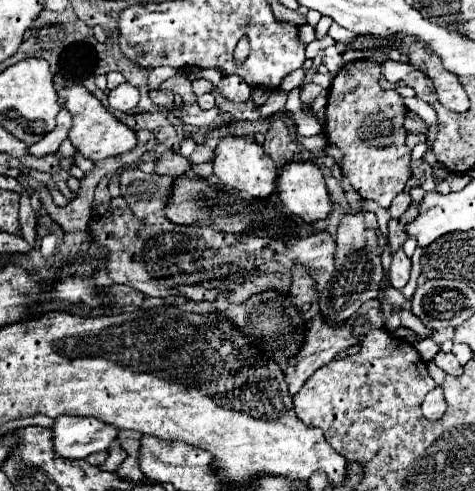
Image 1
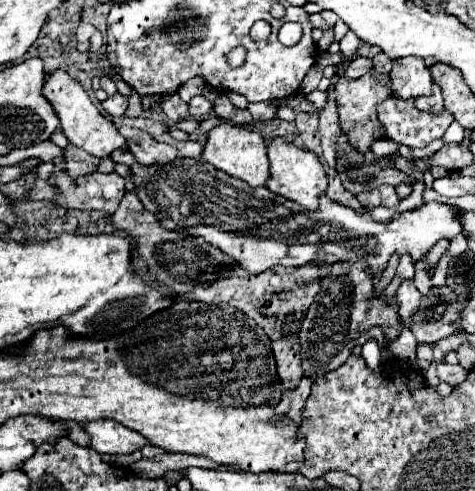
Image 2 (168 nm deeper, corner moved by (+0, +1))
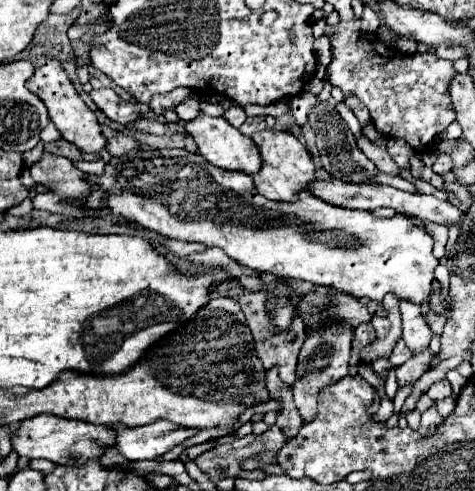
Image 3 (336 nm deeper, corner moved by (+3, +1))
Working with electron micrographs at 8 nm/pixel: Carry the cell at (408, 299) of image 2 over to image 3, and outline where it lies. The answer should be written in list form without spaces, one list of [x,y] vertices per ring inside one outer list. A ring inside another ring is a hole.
[[[401,300],[399,302],[401,316],[403,316],[403,340],[411,352],[419,352],[429,346],[431,340],[431,328],[425,324],[421,308],[413,302]]]

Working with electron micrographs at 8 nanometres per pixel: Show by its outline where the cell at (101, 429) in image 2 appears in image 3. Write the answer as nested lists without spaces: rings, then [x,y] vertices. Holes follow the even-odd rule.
[[[159,420],[141,428],[127,428],[123,424],[113,426],[115,448],[127,460],[155,460],[183,440],[183,428]]]

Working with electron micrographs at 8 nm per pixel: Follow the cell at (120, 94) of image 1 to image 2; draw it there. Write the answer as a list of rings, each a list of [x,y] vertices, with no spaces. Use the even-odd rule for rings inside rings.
[[[122,94],[108,96],[108,98],[102,102],[102,108],[104,108],[110,116],[124,116],[124,112],[126,112],[126,108],[128,108],[128,98],[124,98]]]

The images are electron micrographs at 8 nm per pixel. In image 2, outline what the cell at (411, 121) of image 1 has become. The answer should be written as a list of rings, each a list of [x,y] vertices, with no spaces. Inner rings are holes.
[[[388,96],[376,106],[376,110],[388,138],[410,148],[422,148],[432,140],[442,138],[454,122],[454,116],[448,110],[438,114],[418,110],[412,98],[402,100],[398,96]]]

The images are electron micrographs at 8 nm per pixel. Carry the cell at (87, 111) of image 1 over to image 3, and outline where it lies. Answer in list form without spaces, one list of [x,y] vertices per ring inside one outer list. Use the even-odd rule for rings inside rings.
[[[43,58],[39,62],[39,66],[35,68],[35,74],[31,76],[31,80],[27,82],[27,88],[37,94],[43,104],[49,110],[49,118],[51,122],[57,126],[57,130],[61,132],[61,136],[69,142],[73,142],[81,152],[93,152],[99,154],[101,150],[107,148],[107,138],[101,132],[101,124],[97,122],[95,114],[89,110],[89,106],[81,100],[81,96],[77,94],[75,86],[71,84],[69,76],[65,74],[63,66],[59,60],[51,60],[51,58]]]

